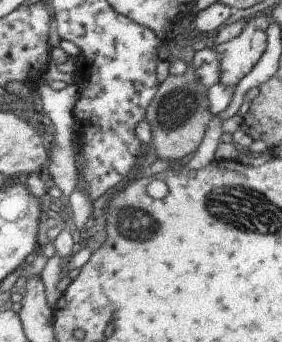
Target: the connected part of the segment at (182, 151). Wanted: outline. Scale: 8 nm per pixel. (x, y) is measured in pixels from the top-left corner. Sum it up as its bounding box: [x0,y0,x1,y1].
[147,66,217,161]

